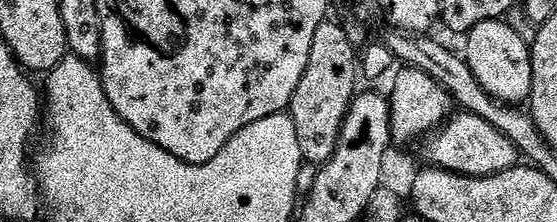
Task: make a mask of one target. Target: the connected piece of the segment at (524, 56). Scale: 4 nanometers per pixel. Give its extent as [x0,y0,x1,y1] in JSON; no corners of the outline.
[462,20,532,106]

